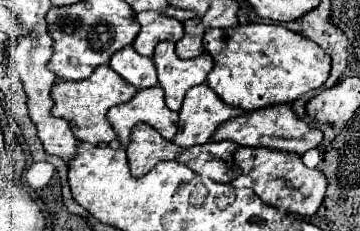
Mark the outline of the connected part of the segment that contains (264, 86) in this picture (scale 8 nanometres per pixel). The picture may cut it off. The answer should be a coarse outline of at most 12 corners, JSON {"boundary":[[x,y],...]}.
{"boundary":[[277,23],[209,29],[207,85],[245,111],[319,89],[331,57]]}

